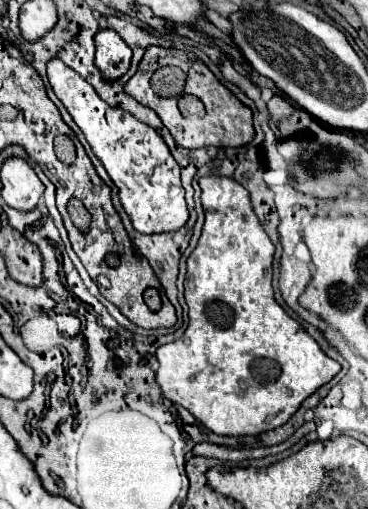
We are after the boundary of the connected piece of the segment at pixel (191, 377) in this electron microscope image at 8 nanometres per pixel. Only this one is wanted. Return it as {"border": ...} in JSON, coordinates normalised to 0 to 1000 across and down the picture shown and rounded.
{"border":[[[568,344],[568,348],[546,348],[541,352],[541,363],[546,363],[546,403],[557,411],[557,442],[552,442],[552,458],[541,466],[541,477],[530,485],[530,493],[514,501],[508,509],[508,548],[503,548],[503,591],[508,591],[508,603],[514,603],[514,639],[497,654],[492,666],[470,670],[470,674],[454,674],[454,678],[438,678],[427,686],[427,709],[432,709],[432,725],[427,725],[427,756],[438,760],[438,776],[470,792],[486,792],[497,796],[514,811],[530,815],[530,823],[541,831],[552,831],[568,847],[579,847],[584,855],[633,855],[633,859],[649,859],[649,855],[704,855],[715,847],[731,847],[731,843],[747,843],[769,831],[785,827],[785,819],[813,804],[813,796],[840,780],[851,776],[872,756],[894,752],[927,725],[927,717],[905,705],[894,705],[872,686],[867,678],[856,674],[851,662],[834,658],[834,650],[802,631],[791,627],[774,607],[742,587],[742,564],[736,564],[736,513],[742,513],[742,497],[747,497],[747,485],[736,477],[736,470],[720,462],[682,399],[677,399],[677,379],[639,356],[639,352],[622,352],[622,348],[590,348],[590,344]]]}

